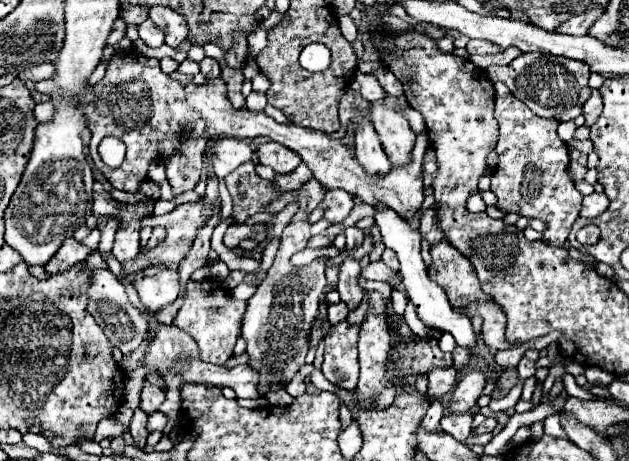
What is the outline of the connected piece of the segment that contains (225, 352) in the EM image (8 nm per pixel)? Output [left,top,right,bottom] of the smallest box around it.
[173,280,247,366]

